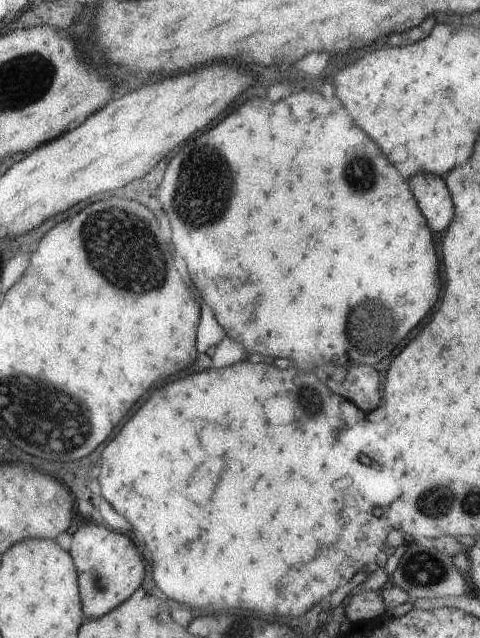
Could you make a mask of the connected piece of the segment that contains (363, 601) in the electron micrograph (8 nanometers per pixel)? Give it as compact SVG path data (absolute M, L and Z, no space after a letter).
M378 590L356 593L350 597L343 611L350 622L377 619L388 613Z

